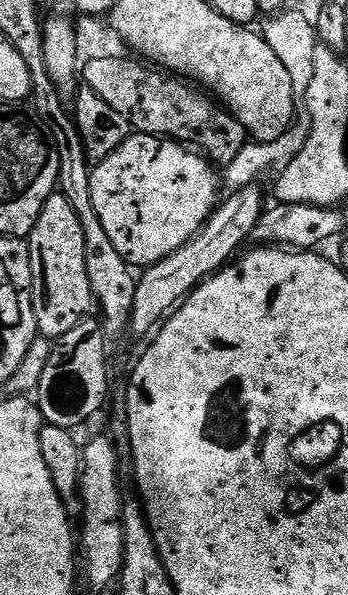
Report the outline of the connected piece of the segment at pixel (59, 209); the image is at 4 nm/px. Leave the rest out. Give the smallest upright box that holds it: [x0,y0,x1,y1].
[27,194,95,342]

